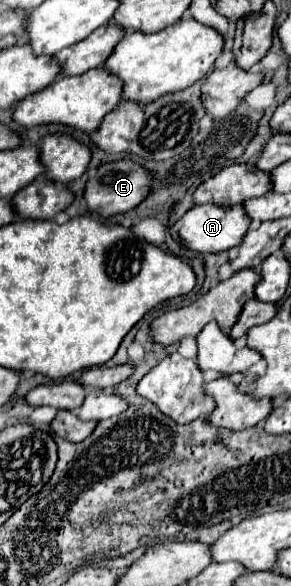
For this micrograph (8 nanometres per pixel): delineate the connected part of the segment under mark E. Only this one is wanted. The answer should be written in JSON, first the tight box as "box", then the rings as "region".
{"box":[83,159,151,217],"region":[[[121,159],[121,161],[99,165],[97,173],[93,173],[85,185],[83,197],[87,203],[87,211],[99,217],[113,217],[113,215],[135,209],[149,195],[149,179],[151,175],[131,159],[129,161]]]}

